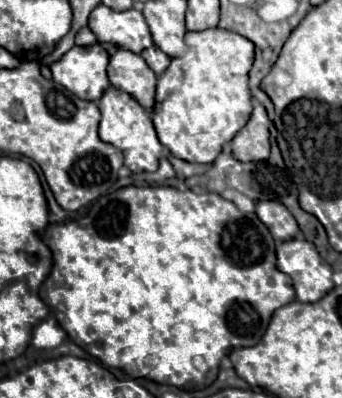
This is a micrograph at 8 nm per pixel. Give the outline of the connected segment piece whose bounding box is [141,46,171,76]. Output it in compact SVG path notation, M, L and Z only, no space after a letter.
M151 46L151 48L143 50L141 56L143 56L143 60L147 62L147 66L149 66L157 76L159 76L159 74L169 66L169 62L171 62L171 58L169 58L165 52L161 52L157 46Z

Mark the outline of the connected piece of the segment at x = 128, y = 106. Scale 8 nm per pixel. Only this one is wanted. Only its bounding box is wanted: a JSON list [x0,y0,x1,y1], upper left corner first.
[97,86,163,174]

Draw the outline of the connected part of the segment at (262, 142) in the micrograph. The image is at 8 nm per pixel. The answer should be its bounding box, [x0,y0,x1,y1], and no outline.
[231,98,269,162]

